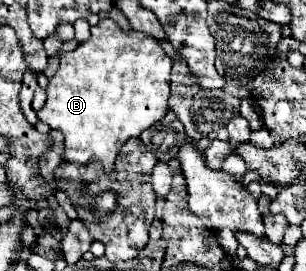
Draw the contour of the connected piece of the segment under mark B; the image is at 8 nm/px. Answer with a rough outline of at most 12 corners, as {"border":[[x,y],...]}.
{"border":[[104,18],[62,54],[38,120],[110,166],[166,114],[172,60]]}

